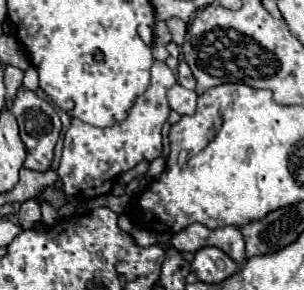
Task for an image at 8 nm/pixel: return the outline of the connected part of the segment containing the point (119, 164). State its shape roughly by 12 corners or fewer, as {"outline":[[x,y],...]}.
{"outline":[[152,80],[110,128],[72,118],[58,166],[66,196],[110,194],[118,174],[162,154],[166,92]]}

